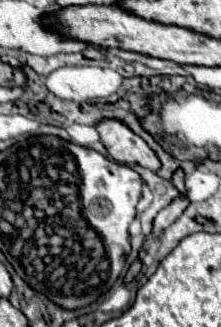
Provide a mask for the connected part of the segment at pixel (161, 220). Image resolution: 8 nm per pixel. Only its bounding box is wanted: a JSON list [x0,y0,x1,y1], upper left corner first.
[153,195,189,235]

